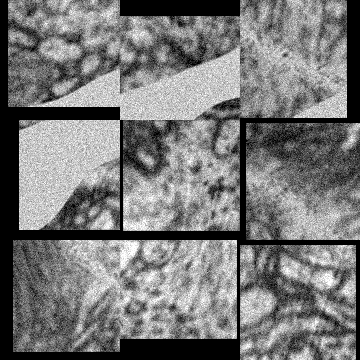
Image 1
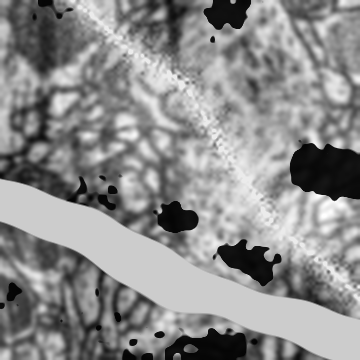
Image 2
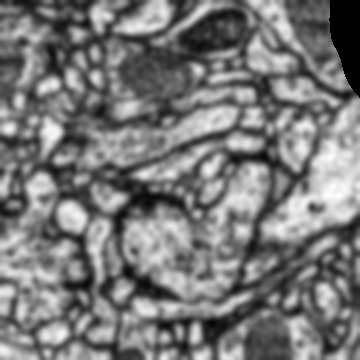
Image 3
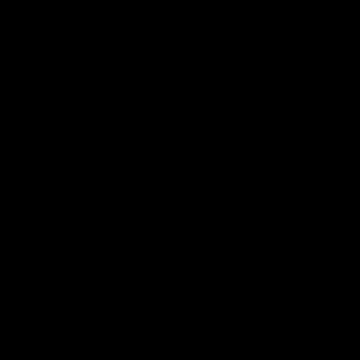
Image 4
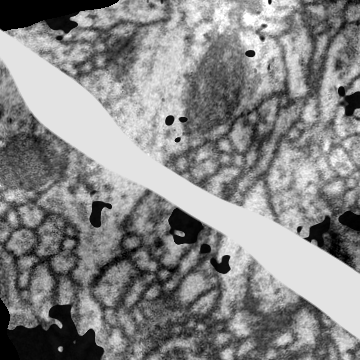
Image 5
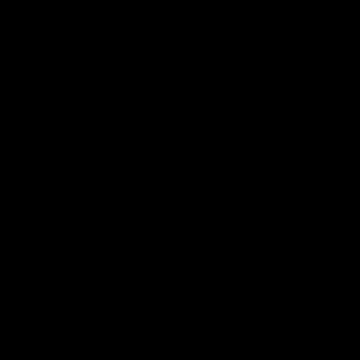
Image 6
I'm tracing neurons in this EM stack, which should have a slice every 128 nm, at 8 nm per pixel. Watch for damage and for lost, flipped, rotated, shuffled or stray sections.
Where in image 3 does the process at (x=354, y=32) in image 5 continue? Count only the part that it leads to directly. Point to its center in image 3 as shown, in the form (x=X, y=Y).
(x=257, y=57)

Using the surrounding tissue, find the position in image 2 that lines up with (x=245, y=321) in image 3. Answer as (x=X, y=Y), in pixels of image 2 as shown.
(x=308, y=289)

